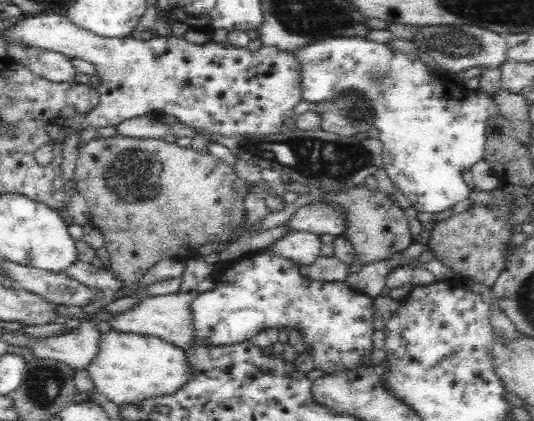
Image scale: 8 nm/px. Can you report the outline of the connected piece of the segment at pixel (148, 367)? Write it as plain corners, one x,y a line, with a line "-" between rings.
109,330
98,336
97,346
84,371
91,379
93,389
116,405
172,395
190,379
190,364
186,362
184,349
159,337

